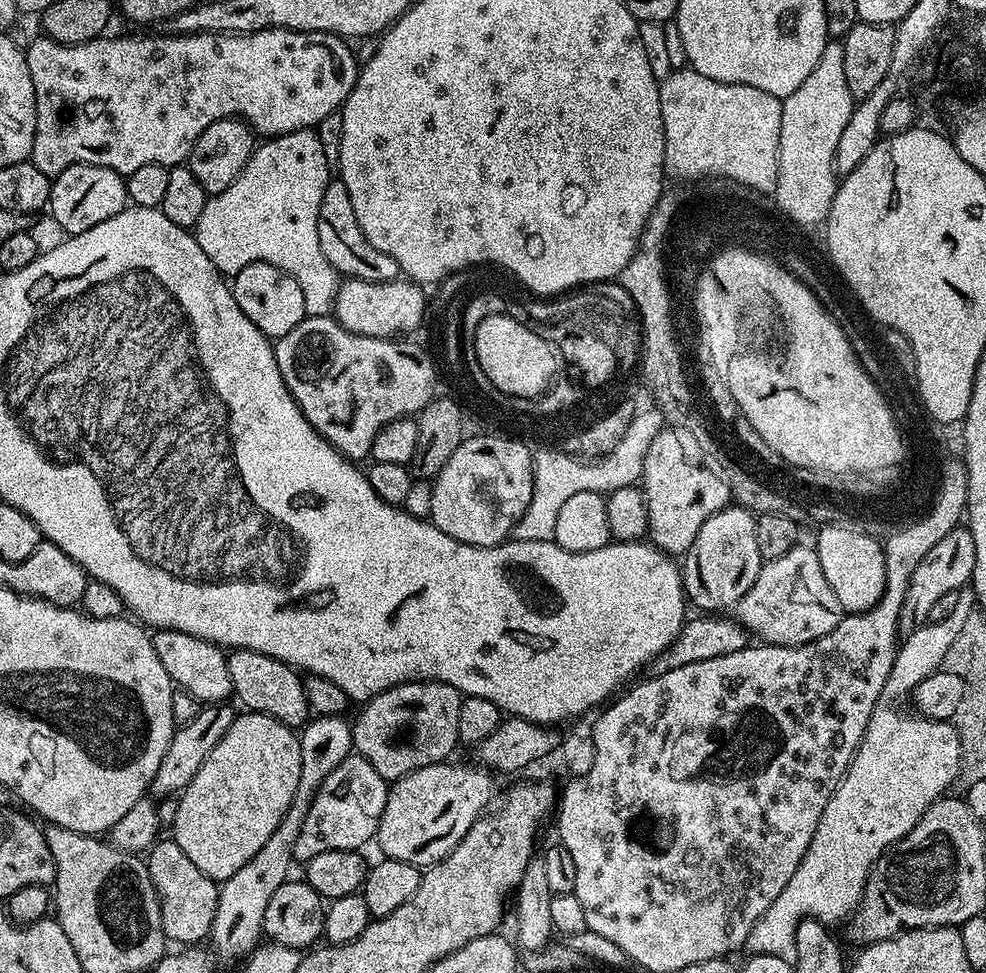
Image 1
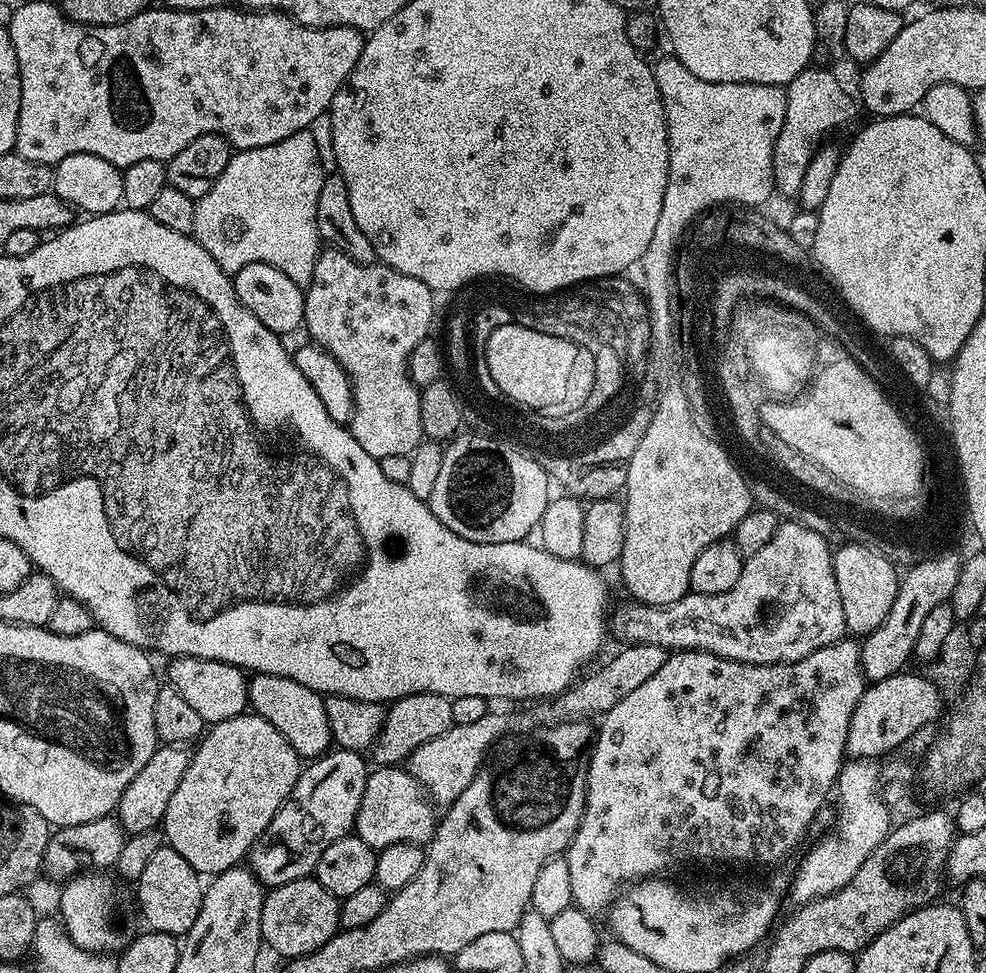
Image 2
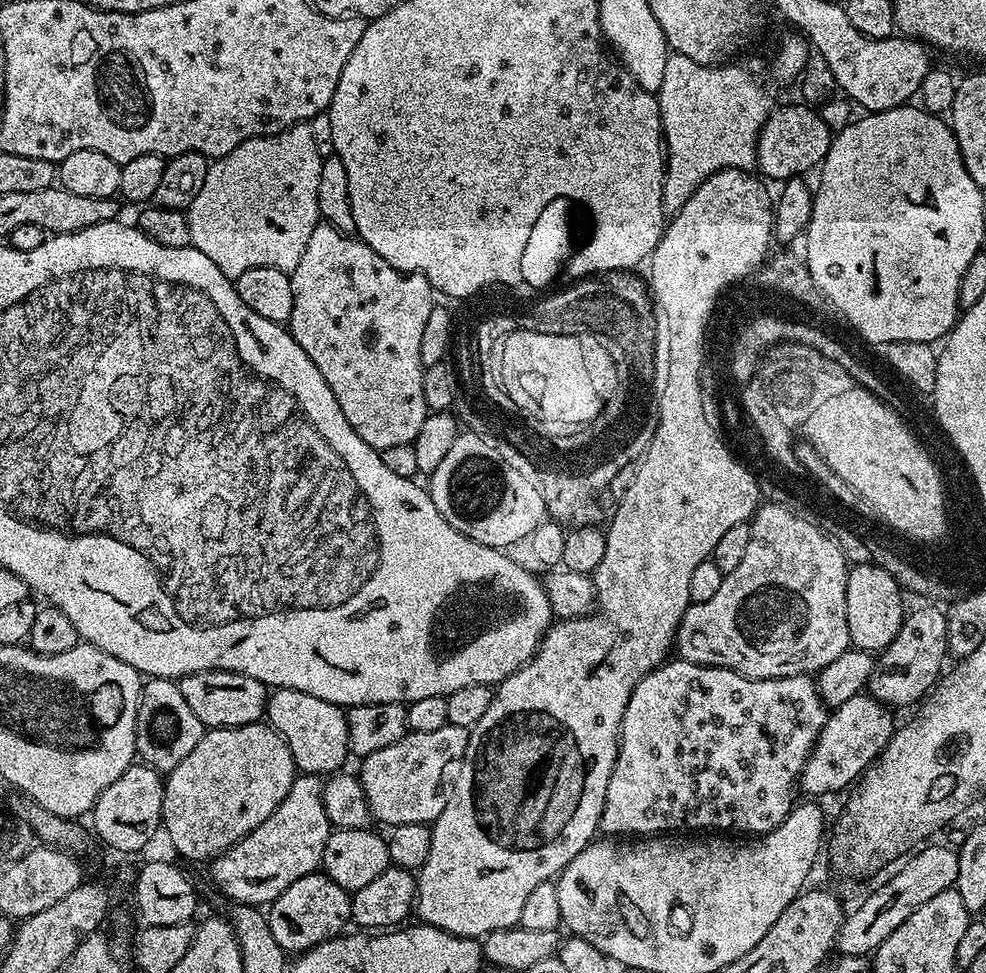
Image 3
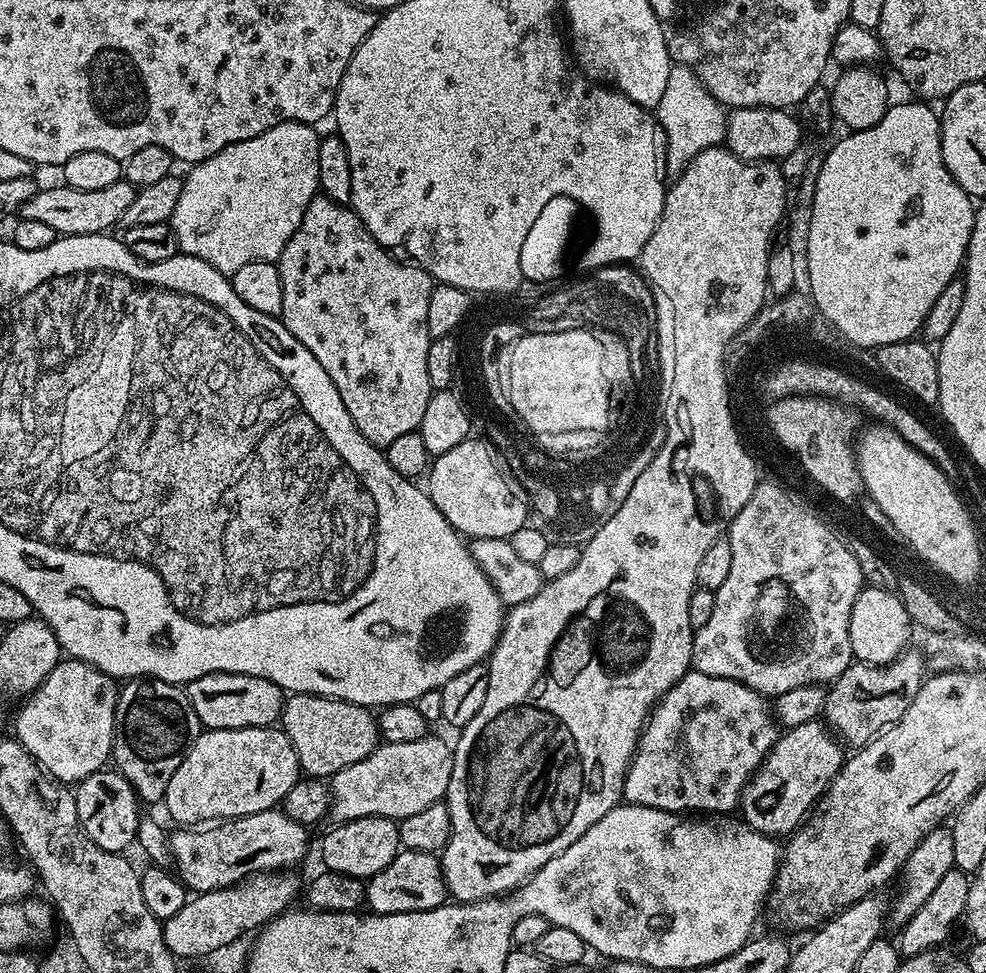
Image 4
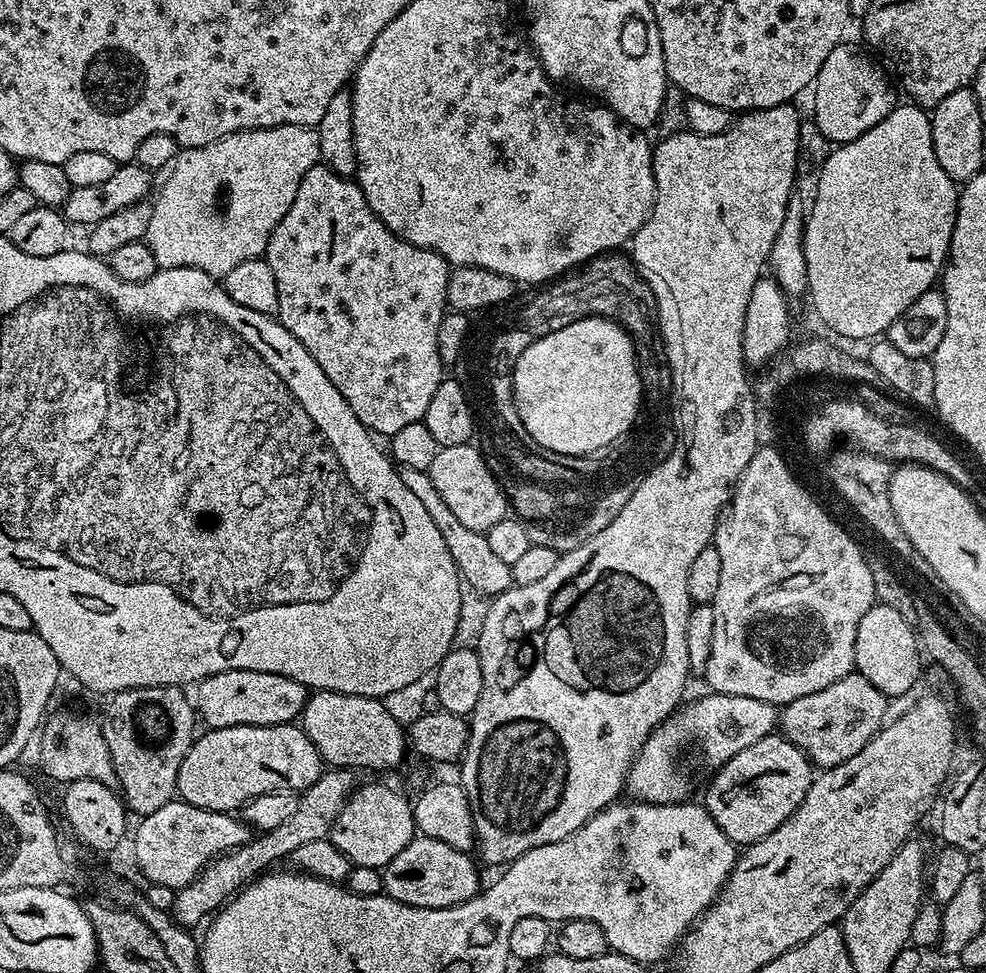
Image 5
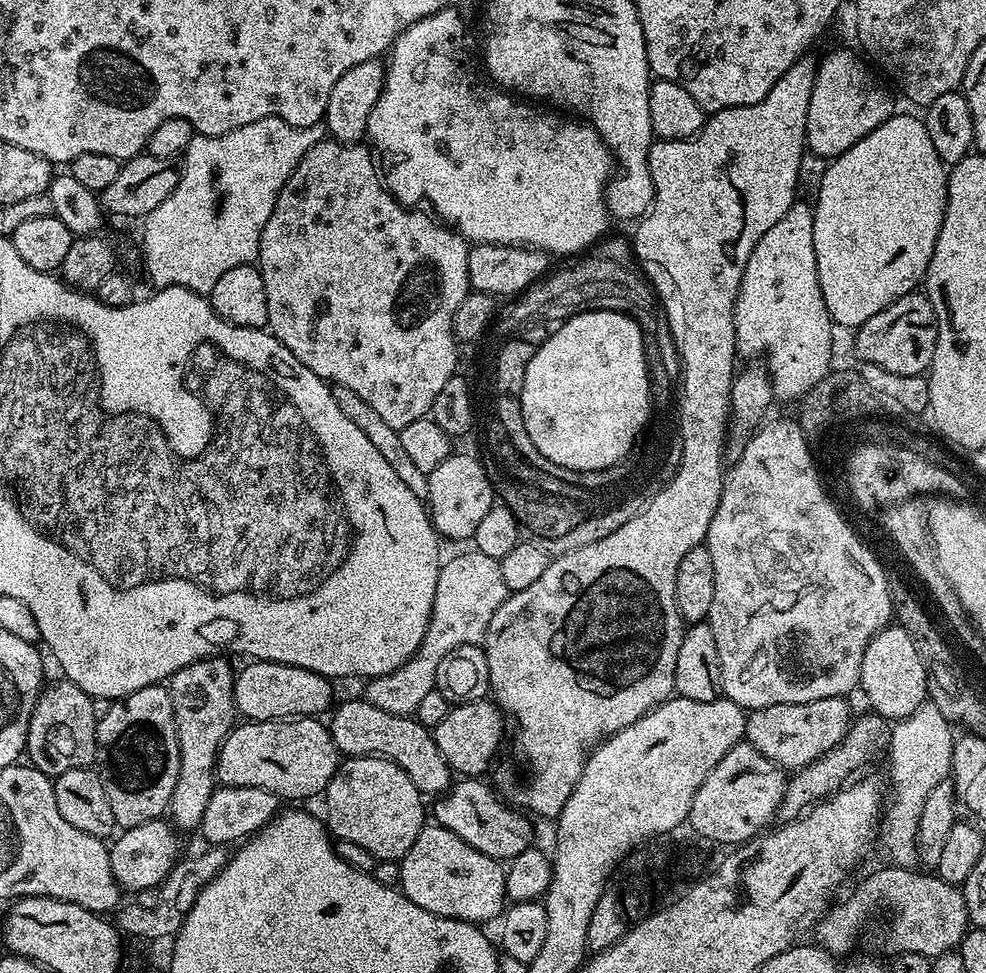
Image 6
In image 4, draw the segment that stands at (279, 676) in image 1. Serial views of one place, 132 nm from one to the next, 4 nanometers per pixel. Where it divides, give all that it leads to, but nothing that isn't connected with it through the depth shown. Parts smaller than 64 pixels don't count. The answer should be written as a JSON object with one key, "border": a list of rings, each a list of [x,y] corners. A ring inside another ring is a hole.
{"border":[[[305,692],[289,695],[284,701],[282,727],[294,746],[301,773],[330,778],[354,762],[362,762],[378,746],[378,720],[361,704],[315,696]]]}

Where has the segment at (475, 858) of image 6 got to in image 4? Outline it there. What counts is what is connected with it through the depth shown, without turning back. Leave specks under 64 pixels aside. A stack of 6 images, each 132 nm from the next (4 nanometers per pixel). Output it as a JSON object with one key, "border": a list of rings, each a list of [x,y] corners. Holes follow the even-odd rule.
{"border":[[[401,850],[386,870],[378,870],[378,874],[371,876],[366,884],[366,904],[373,913],[402,914],[434,910],[445,903],[447,896],[448,887],[444,884],[439,859],[430,852]]]}

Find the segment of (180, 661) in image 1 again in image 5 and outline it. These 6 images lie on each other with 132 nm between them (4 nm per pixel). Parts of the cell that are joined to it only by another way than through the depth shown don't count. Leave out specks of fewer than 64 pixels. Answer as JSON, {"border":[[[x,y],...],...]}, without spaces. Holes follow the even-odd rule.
{"border":[[[226,670],[199,681],[200,688],[194,692],[194,704],[198,709],[201,721],[205,720],[208,728],[225,728],[226,726],[274,726],[275,724],[293,723],[303,713],[304,704],[310,692],[302,682],[294,682],[294,678],[286,678],[282,674],[270,674],[262,670]]]}

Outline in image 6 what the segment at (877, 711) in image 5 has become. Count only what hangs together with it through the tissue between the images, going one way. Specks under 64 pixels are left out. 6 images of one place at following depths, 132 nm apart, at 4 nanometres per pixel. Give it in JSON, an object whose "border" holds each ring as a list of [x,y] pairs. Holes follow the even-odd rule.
{"border":[[[842,696],[818,698],[801,704],[779,704],[765,708],[753,708],[747,713],[744,740],[758,750],[770,762],[785,770],[799,770],[814,762],[823,752],[829,752],[840,743],[848,727],[852,725],[854,711]]]}

